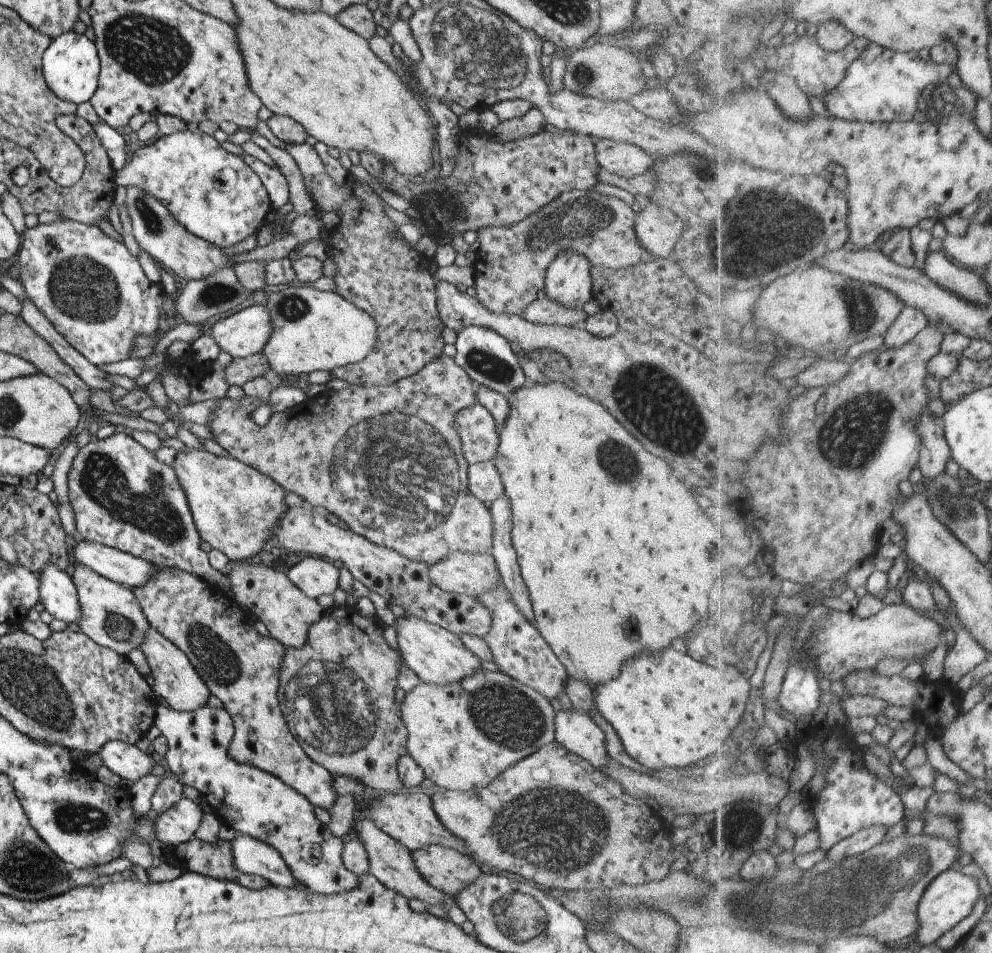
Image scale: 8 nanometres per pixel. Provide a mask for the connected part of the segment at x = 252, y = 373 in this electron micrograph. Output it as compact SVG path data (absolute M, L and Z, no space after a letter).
M261 353L242 359L232 358L225 365L224 382L228 387L233 384L241 387L247 380L263 376L269 369L268 362Z

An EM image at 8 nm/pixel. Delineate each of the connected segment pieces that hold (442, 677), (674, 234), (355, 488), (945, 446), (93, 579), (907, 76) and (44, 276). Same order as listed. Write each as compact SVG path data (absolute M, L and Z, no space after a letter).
M405 612L403 616L395 619L399 620L396 635L398 651L401 653L404 664L415 673L419 682L445 686L452 682L459 682L464 677L470 677L481 669L479 658L473 655L473 653L461 643L459 637L451 631L427 623L427 621L424 621L423 619L418 619L413 615L407 614L407 612Z
M654 202L635 214L633 222L636 239L640 246L647 250L651 256L660 258L669 257L679 236L682 235L682 226L685 225L681 217L675 216L675 213L669 211L668 208L659 208L659 205Z
M440 357L423 365L415 374L399 379L395 383L386 384L385 387L353 386L343 388L340 391L327 391L312 399L303 401L300 405L285 409L283 412L272 414L264 426L259 426L247 416L255 407L266 403L259 402L256 398L243 396L239 403L225 396L219 400L219 408L210 416L210 422L206 424L215 437L216 443L228 452L228 456L243 464L254 468L274 480L285 492L294 492L307 502L307 505L315 509L335 514L341 525L351 532L366 538L369 542L392 548L400 555L406 556L415 562L426 562L429 565L445 559L451 553L487 553L492 545L492 516L489 509L475 498L466 487L466 470L468 462L464 459L460 449L460 440L454 428L454 416L456 412L466 406L472 405L474 400L474 382L469 375L451 357Z
M928 409L918 420L916 428L922 438L919 467L923 482L926 482L925 480L938 478L945 472L945 466L952 457L952 450L942 420L935 418Z
M73 564L69 572L80 604L80 617L76 624L81 633L102 647L125 655L139 648L144 641L148 622L133 596L132 590L99 576L88 566Z
M872 42L870 47L849 67L846 79L825 97L825 106L831 116L846 121L908 121L915 116L915 112L922 109L923 90L937 81L943 84L954 67L955 65L940 65L931 60L931 57L925 61L919 58L919 54L915 51L896 51Z
M63 219L25 228L21 234L15 264L26 298L93 366L130 358L130 350L139 335L149 338L156 335L157 318L164 304L161 286L145 277L139 262L126 249L124 243L105 235L97 225Z

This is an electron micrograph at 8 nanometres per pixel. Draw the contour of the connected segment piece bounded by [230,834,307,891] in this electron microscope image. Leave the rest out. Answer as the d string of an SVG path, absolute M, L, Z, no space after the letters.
M236 834L230 842L230 849L232 863L239 873L260 876L269 885L277 888L297 887L307 891L303 886L299 886L279 852L263 841L247 835Z

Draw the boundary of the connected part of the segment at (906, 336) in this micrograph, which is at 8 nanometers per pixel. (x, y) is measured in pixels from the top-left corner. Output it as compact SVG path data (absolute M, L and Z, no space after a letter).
M905 307L897 322L885 335L883 348L900 349L910 343L929 324L928 322L929 317L922 309Z

